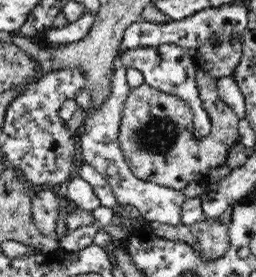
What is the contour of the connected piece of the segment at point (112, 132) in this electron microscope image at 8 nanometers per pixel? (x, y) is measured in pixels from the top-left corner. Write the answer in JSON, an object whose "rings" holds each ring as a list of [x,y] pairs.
{"rings":[[[120,64],[116,66],[112,75],[112,88],[110,88],[108,100],[98,110],[88,111],[84,124],[79,131],[78,142],[80,150],[82,150],[83,160],[92,165],[96,172],[99,172],[108,180],[114,192],[114,197],[118,199],[118,205],[122,205],[122,207],[134,206],[148,223],[178,226],[182,224],[181,207],[186,200],[185,195],[180,189],[176,190],[147,183],[132,175],[120,148],[120,143],[118,143],[121,118],[130,90],[126,79],[126,67]]]}

